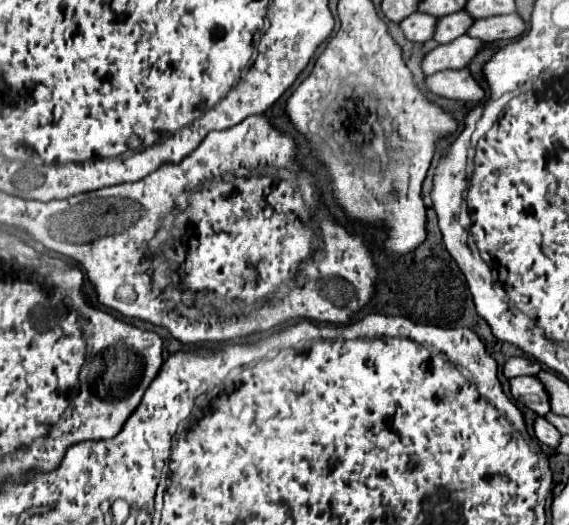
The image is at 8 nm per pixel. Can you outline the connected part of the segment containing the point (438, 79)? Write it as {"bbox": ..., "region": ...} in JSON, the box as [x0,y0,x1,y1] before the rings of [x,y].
{"bbox":[426,68,484,102],"region":[[[466,68],[462,70],[444,70],[426,78],[426,86],[432,94],[462,100],[462,102],[480,102],[484,98],[484,90],[470,76]]]}

